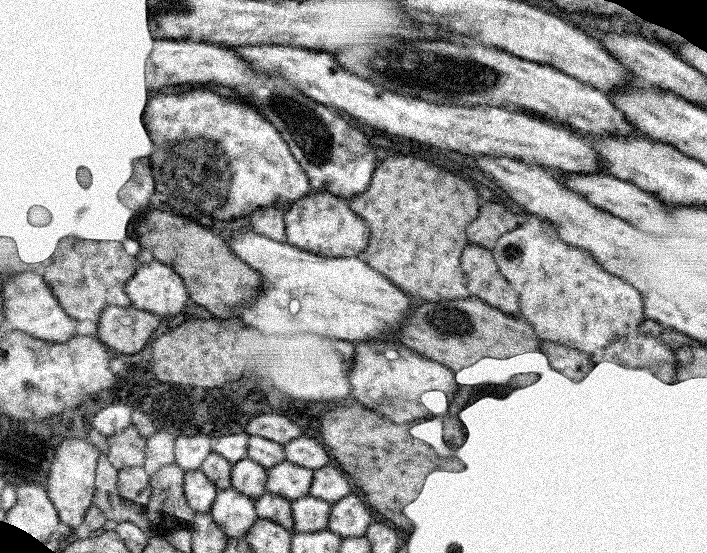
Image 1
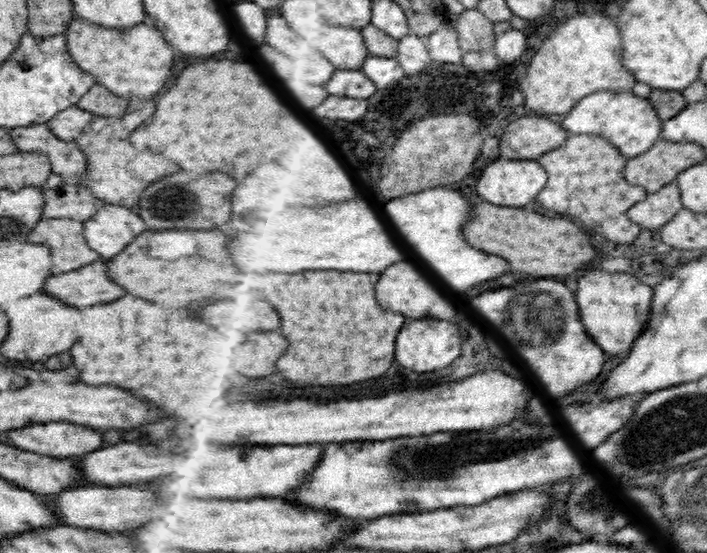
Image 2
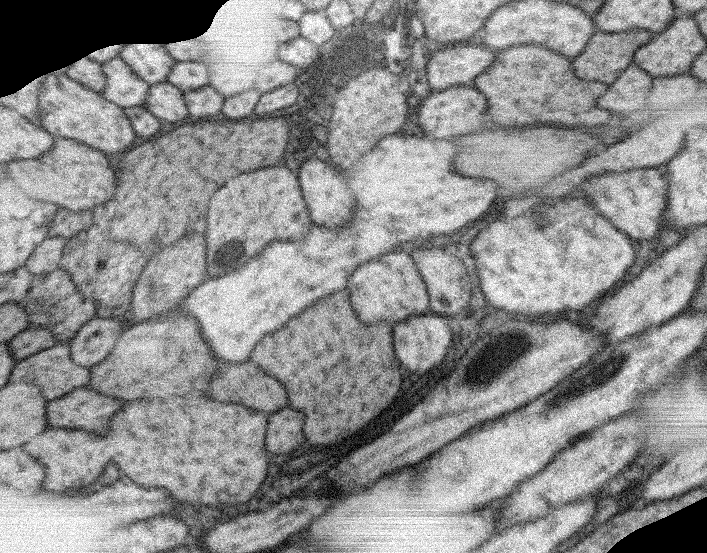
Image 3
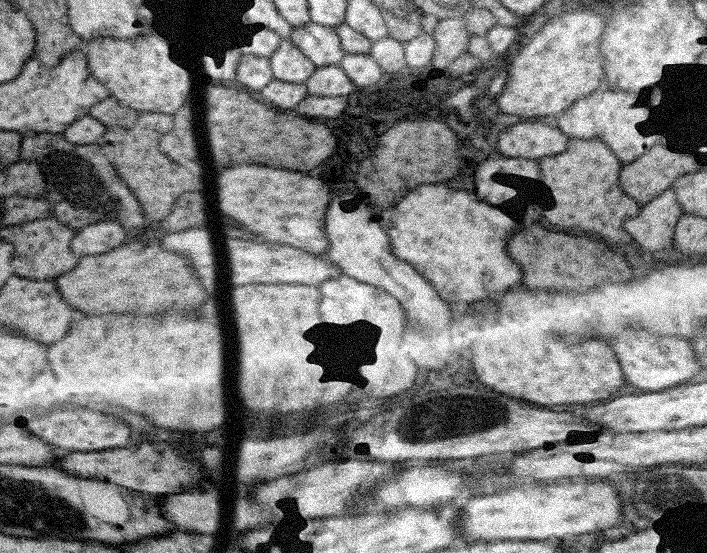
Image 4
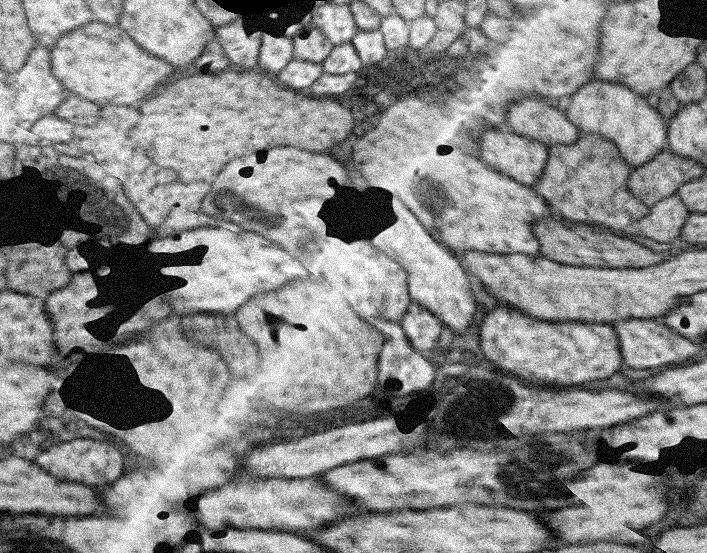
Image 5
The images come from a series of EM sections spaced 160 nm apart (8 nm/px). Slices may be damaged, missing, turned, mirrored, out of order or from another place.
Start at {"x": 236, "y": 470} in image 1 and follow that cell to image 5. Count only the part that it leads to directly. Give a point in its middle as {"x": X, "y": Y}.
{"x": 338, "y": 23}

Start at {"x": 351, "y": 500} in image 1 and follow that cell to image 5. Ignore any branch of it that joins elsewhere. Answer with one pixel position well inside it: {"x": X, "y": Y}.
{"x": 241, "y": 40}

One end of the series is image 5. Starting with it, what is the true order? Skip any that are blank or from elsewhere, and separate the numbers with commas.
5, 4, 3, 2, 1

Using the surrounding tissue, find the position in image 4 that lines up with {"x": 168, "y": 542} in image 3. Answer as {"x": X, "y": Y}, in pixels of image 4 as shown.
{"x": 98, "y": 442}

